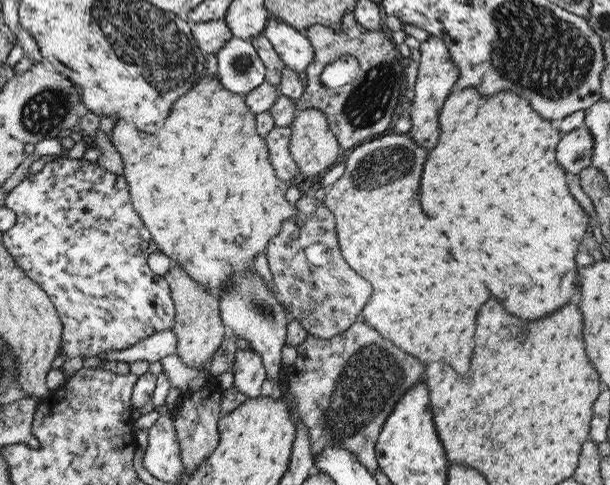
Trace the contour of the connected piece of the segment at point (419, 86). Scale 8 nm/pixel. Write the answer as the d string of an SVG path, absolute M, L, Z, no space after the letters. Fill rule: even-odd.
M428 36L428 39L419 43L420 63L413 66L409 75L413 98L409 108L412 125L407 131L408 137L422 149L432 149L438 137L437 118L438 112L442 109L444 100L453 91L453 85L458 79L458 67L450 61L444 41L438 37Z

